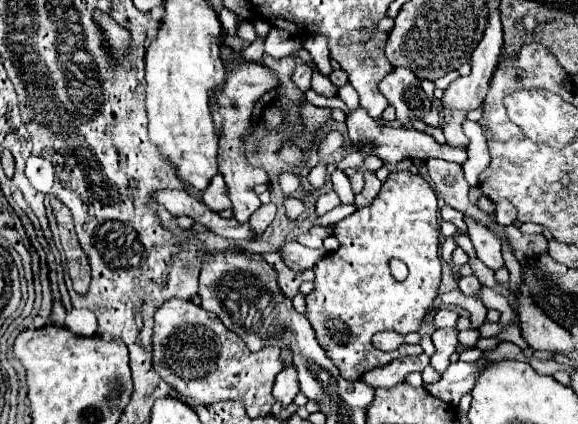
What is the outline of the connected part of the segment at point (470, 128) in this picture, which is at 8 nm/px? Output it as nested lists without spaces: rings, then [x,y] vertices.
[[[472,120],[464,122],[464,134],[470,138],[468,160],[462,164],[464,176],[466,176],[466,182],[470,186],[478,186],[478,174],[490,164],[490,154],[488,154],[486,138],[484,138],[484,132],[482,132],[480,124],[472,122]]]

